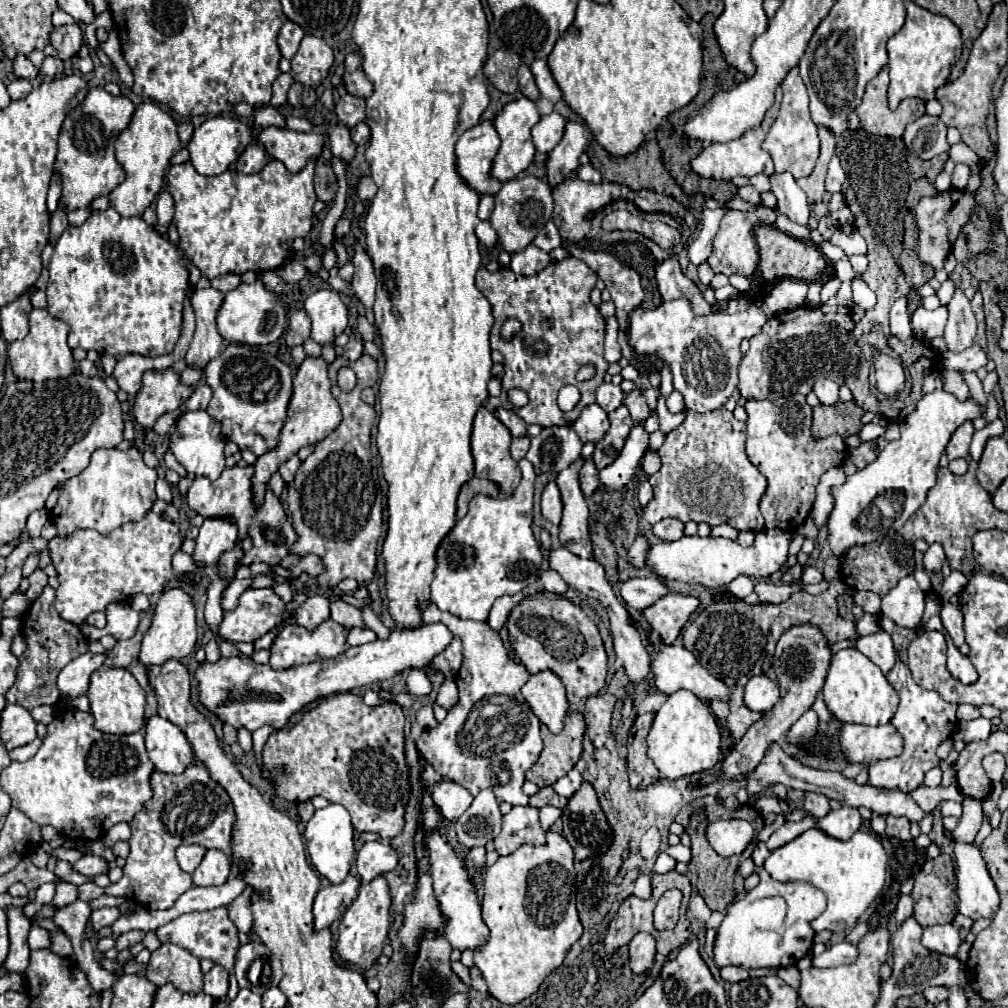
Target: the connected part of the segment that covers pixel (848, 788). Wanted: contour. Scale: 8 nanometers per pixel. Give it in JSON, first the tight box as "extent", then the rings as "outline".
{"extent":[746,744,926,822],"outline":[[[772,744],[770,750],[766,752],[764,760],[756,766],[756,770],[746,776],[746,784],[748,784],[746,790],[752,794],[750,806],[756,802],[756,796],[758,796],[762,790],[766,790],[768,786],[774,786],[774,784],[778,784],[778,782],[782,782],[786,788],[796,788],[796,790],[804,790],[804,792],[820,792],[820,794],[824,794],[826,798],[840,800],[842,804],[852,806],[852,808],[866,806],[866,808],[870,808],[874,814],[882,814],[882,816],[904,816],[904,818],[908,818],[910,822],[922,822],[922,818],[926,816],[926,812],[914,802],[914,798],[912,798],[910,794],[906,794],[906,792],[900,792],[898,788],[894,788],[894,790],[890,790],[890,792],[884,792],[882,788],[874,788],[874,786],[870,786],[870,784],[858,786],[854,780],[844,778],[840,772],[822,772],[822,770],[806,768],[806,766],[802,766],[800,762],[796,762],[794,758],[790,758],[788,754],[784,754],[778,744]]]}

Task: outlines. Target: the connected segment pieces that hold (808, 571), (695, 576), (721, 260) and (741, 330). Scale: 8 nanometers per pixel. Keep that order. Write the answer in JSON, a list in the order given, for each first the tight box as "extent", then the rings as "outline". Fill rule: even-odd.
[{"extent":[802,566,822,584],"outline":[[[804,566],[802,568],[802,582],[804,584],[820,584],[822,582],[822,572],[818,572],[814,566]]]},{"extent":[646,528,790,588],"outline":[[[780,528],[758,532],[754,544],[748,548],[726,538],[684,536],[676,542],[660,542],[652,546],[648,550],[646,560],[648,560],[648,566],[654,570],[654,574],[662,578],[672,578],[688,584],[702,584],[708,588],[722,588],[730,584],[736,576],[766,580],[772,574],[780,572],[788,560],[788,546],[790,546],[790,534]]]},{"extent":[708,206,776,276],"outline":[[[758,206],[756,212],[738,212],[730,210],[720,222],[720,230],[714,236],[714,250],[712,256],[708,258],[708,264],[714,272],[732,276],[732,274],[742,274],[742,276],[752,276],[754,270],[758,268],[758,248],[756,248],[756,238],[754,238],[754,228],[760,224],[774,224],[776,220],[776,210],[770,210],[766,206]]]},{"extent":[628,298,768,412],"outline":[[[684,298],[664,302],[654,310],[636,308],[630,314],[628,342],[636,354],[656,354],[670,364],[674,388],[684,396],[688,410],[710,412],[722,408],[738,386],[738,364],[742,360],[740,342],[756,336],[768,322],[768,314],[762,306],[762,302],[750,304],[748,310],[734,316],[716,312],[710,316],[694,316]]]}]

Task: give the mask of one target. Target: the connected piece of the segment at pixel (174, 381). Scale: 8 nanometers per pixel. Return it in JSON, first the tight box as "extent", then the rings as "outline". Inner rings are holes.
{"extent":[132,368,192,430],"outline":[[[174,368],[148,370],[142,378],[142,388],[136,394],[132,414],[136,422],[152,430],[152,424],[164,412],[174,412],[192,394],[192,386],[182,384],[180,374]]]}

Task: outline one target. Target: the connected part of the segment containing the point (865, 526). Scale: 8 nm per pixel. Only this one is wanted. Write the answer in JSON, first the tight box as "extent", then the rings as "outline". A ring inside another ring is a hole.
{"extent":[828,388,986,558],"outline":[[[938,388],[938,390],[930,392],[930,394],[924,394],[920,398],[920,402],[916,404],[916,410],[912,414],[908,414],[904,418],[904,422],[900,424],[900,438],[888,442],[888,446],[882,450],[882,454],[872,464],[868,464],[866,468],[858,470],[852,476],[848,476],[842,486],[832,488],[834,500],[836,500],[836,506],[834,506],[832,514],[830,514],[830,518],[828,518],[828,534],[830,534],[828,542],[830,542],[832,554],[840,558],[854,544],[866,544],[866,542],[882,540],[888,532],[900,530],[904,526],[904,522],[924,504],[928,490],[936,484],[938,460],[940,460],[950,436],[966,420],[976,420],[976,418],[980,418],[984,414],[986,414],[986,406],[978,404],[972,396],[962,402],[954,394],[950,394],[950,392],[942,390],[942,388]]]}

